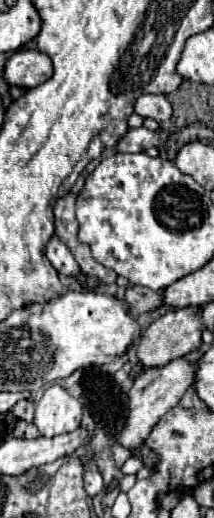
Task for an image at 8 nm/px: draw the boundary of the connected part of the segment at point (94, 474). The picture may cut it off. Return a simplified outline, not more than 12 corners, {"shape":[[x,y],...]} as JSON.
{"shape":[[86,470],[84,488],[88,496],[104,492],[102,474]]}

